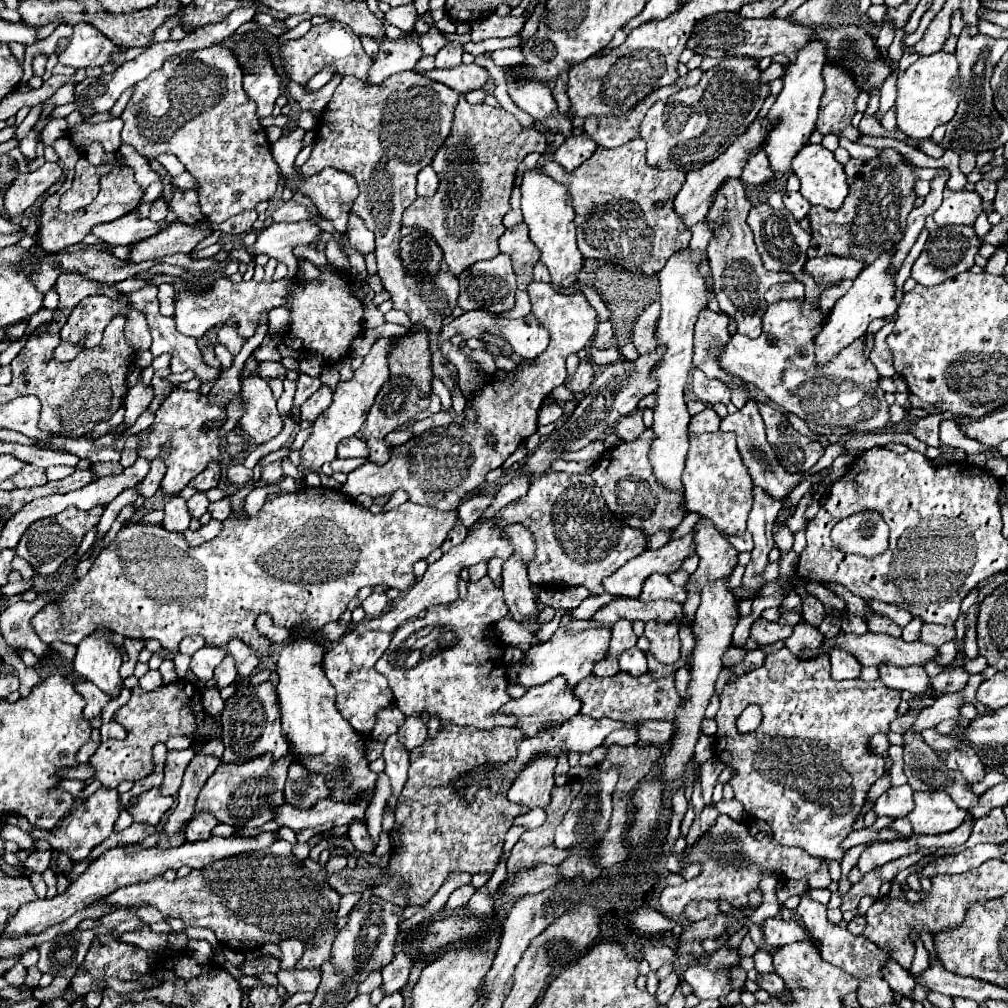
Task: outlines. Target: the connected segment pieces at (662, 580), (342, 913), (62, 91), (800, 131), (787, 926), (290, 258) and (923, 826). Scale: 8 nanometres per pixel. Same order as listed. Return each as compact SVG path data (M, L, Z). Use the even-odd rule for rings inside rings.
M650 575L644 585L642 585L642 593L640 593L640 601L658 601L658 599L666 599L666 601L678 601L684 603L686 601L686 591L684 587L676 587L666 575Z
M352 893L352 895L344 895L340 899L340 909L338 909L338 917L346 917L350 913L350 909L356 905L356 901L360 899L360 893Z
M66 83L62 85L50 99L46 99L42 103L42 109L52 107L52 105L64 105L64 103L72 103L74 101L74 83Z
M812 41L806 47L798 51L798 57L794 63L788 65L786 75L782 77L784 87L776 97L776 103L766 115L768 137L764 139L762 151L768 155L770 167L774 171L774 179L768 185L776 185L776 179L782 179L790 171L790 163L796 157L796 153L808 143L816 119L818 119L818 107L820 99L824 95L824 81L822 81L822 67L826 63L826 47L822 41Z
M766 919L762 925L762 931L764 931L766 945L772 949L780 949L788 943L808 939L808 931L800 923L796 923L794 919L788 919L788 921Z
M298 221L298 223L272 223L258 233L254 245L244 247L252 257L254 255L268 255L288 265L288 269L296 275L296 259L294 247L312 243L320 229L312 221ZM264 239L264 241L262 241Z
M944 791L914 793L914 811L908 813L914 833L938 835L944 831L954 831L968 815L960 809Z

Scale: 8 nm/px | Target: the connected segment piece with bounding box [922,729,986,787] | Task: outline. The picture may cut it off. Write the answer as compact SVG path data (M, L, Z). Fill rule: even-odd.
M924 729L922 731L922 737L928 745L932 745L934 749L948 749L950 755L946 759L946 765L952 769L952 771L958 771L964 775L966 783L972 787L974 783L982 781L984 775L986 775L986 767L980 759L980 755L970 749L970 747L960 747L960 741L956 737L944 737L938 741L938 731L934 729Z

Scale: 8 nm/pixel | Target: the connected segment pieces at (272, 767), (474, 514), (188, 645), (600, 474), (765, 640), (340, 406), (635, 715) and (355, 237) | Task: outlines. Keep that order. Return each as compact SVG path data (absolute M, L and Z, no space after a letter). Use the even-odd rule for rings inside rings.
M270 755L256 757L252 761L246 761L242 765L220 765L210 779L204 783L198 799L196 799L196 815L200 811L212 813L220 823L232 825L232 827L260 827L262 823L272 819L272 809L284 801L284 781L288 765L294 761L292 755L280 759L278 763L272 763Z
M476 495L472 499L466 499L460 503L458 507L458 517L460 521L464 523L464 527L472 527L476 519L482 517L482 511L492 503L492 497L482 497L482 495Z
M192 635L192 637L184 637L184 639L182 639L178 651L180 651L180 653L186 653L186 655L192 655L194 651L198 651L198 649L204 647L204 645L206 645L206 643L204 643L204 639L202 639L200 635Z
M646 429L642 437L638 437L636 441L632 443L624 441L618 447L610 447L600 457L600 461L596 463L592 471L592 479L602 487L602 497L608 509L620 521L628 523L628 527L644 531L644 535L654 535L658 531L670 531L684 517L684 509L682 507L678 509L678 505L682 503L680 495L666 491L662 485L656 483L652 475L652 467L648 463L648 449L650 449L652 439L654 439L654 433Z
M760 617L752 623L750 639L754 639L758 645L764 647L764 645L772 645L774 641L784 641L790 633L792 633L792 627L778 625L778 623L772 623Z
M378 339L370 353L364 357L364 363L354 371L354 377L350 381L340 381L336 391L334 391L334 401L332 405L322 411L314 425L312 425L312 433L308 435L308 441L304 443L304 447L300 449L300 455L302 455L302 461L298 465L298 471L302 477L306 477L306 473L312 473L316 471L320 465L324 463L330 463L336 459L336 447L342 439L346 437L352 437L360 431L360 427L364 425L366 421L366 415L374 403L374 397L378 393L378 389L382 387L382 383L386 381L386 377L390 375L388 371L388 361L386 361L386 349L388 349L388 343L390 339Z
M616 673L614 677L594 677L594 689L590 689L590 679L594 675L586 677L584 681L580 681L574 687L574 695L576 699L582 701L582 713L602 719L602 717L610 717L622 723L636 723L636 721L646 721L646 719L672 719L676 707L680 705L680 695L676 693L674 687L674 677L664 677L654 681L648 673L642 677L632 677L628 673ZM598 679L602 681L602 687L598 687Z
M350 215L346 235L348 235L348 239L350 239L350 247L352 247L354 251L358 251L360 255L374 253L374 235L372 235L372 231L368 231L368 229L364 227L364 223L362 223L360 217Z

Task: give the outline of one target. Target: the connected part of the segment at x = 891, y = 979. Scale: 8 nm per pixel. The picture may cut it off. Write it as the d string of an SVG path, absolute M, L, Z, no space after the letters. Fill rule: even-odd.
M888 961L882 973L884 973L884 979L888 981L888 985L892 987L894 993L900 993L902 997L910 997L910 993L916 987L916 979L914 979L914 975L910 971L902 969L894 961Z

